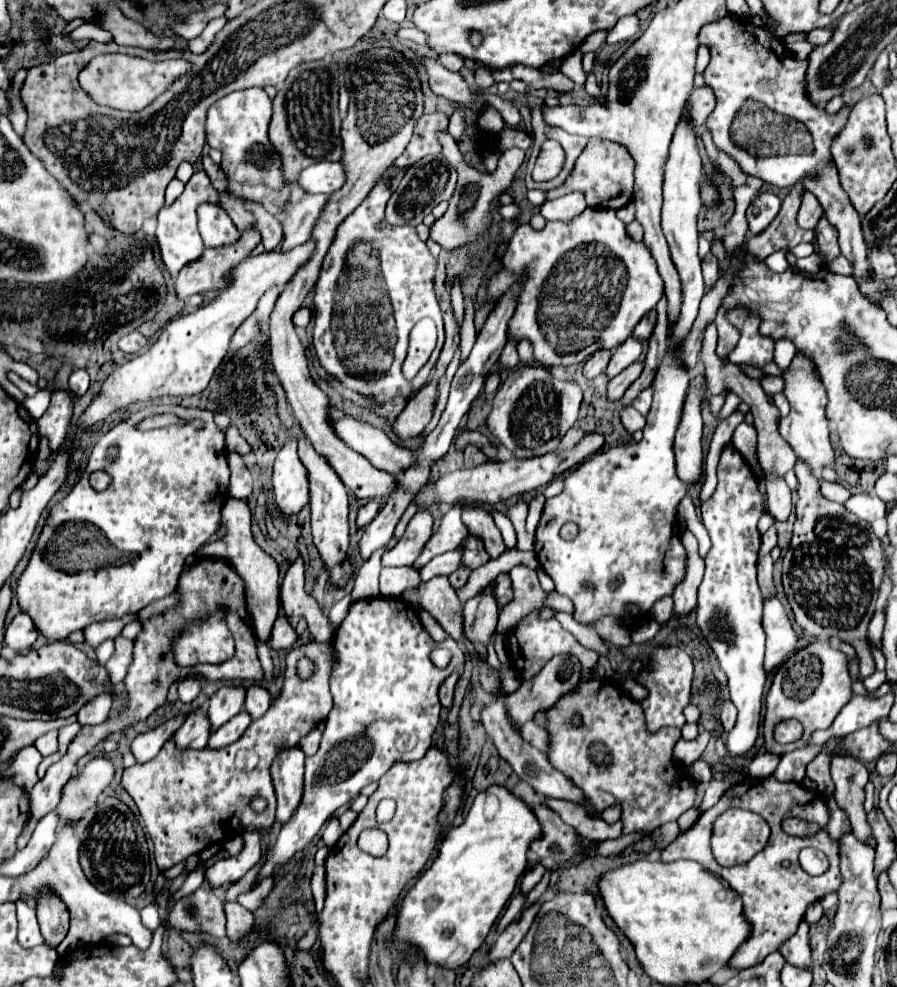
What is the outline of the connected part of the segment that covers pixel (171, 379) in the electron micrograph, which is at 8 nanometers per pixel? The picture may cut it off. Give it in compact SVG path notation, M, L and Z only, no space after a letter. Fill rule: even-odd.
M308 240L288 252L262 252L254 258L242 260L234 270L234 282L228 284L228 288L224 288L208 306L202 306L196 312L174 320L158 336L156 344L152 344L144 354L132 358L128 364L120 366L112 376L108 376L98 398L94 398L94 402L86 408L80 426L90 428L92 424L104 420L112 410L126 406L130 402L144 402L164 394L184 396L202 392L208 386L214 370L226 356L230 338L234 336L236 328L256 310L258 300L268 288L278 286L282 290L282 284L288 284L288 280L300 270L300 266L306 264L314 244L316 242Z

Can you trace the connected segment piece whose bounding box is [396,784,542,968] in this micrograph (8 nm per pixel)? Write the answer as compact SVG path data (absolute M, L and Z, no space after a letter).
M490 786L474 798L472 808L466 814L466 820L460 826L454 826L446 832L444 842L440 844L438 856L434 858L432 866L418 878L414 888L404 896L400 918L398 918L398 954L404 948L420 948L428 962L456 968L470 960L474 950L480 948L486 934L490 932L492 924L496 922L498 914L510 900L518 878L526 872L528 866L528 848L532 842L540 838L540 822L530 804L522 798L514 796L506 786Z

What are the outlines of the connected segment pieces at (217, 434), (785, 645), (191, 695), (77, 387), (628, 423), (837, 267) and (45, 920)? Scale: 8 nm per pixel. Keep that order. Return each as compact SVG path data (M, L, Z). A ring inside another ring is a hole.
M148 406L128 420L106 432L92 450L86 472L72 492L52 506L46 526L36 542L30 564L18 580L18 604L22 612L28 612L40 634L48 640L66 640L68 634L84 630L92 622L116 620L124 614L138 614L150 602L170 596L178 586L182 564L188 556L194 556L204 546L220 524L222 500L228 494L228 462L224 434L214 424L212 412L184 406ZM172 412L184 420L202 420L204 428L168 426L156 430L140 430L136 424L146 416ZM116 448L114 460L108 460L108 450ZM90 470L106 470L112 476L112 484L104 492L92 490L88 484Z
M778 598L764 602L764 620L766 630L766 660L764 670L770 674L778 664L788 660L798 648L798 636L784 612L784 606Z
M188 676L178 688L178 698L182 702L192 702L198 698L198 694L200 694L200 678L198 676Z
M74 368L72 374L70 374L70 390L74 394L84 394L88 390L88 384L90 384L90 378L88 378L88 372L84 368Z
M632 406L621 408L621 410L619 410L619 416L623 426L630 435L634 434L639 429L644 429L646 425L646 418Z
M840 254L838 258L834 258L834 260L830 260L830 262L826 264L826 270L836 272L836 274L852 274L852 264L848 264L846 256Z
M42 890L42 898L36 904L36 914L38 914L38 924L40 932L44 936L46 946L58 948L64 936L68 934L68 910L66 906L48 894L48 890Z

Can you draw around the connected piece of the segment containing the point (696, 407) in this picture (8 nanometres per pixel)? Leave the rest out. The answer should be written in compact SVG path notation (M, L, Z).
M698 374L690 380L690 388L686 394L686 402L682 408L682 420L674 438L674 454L676 454L676 470L682 482L696 484L702 476L702 414L700 404L706 398L704 376Z

